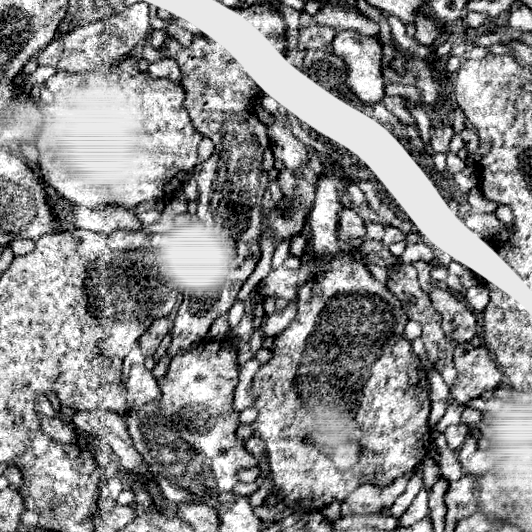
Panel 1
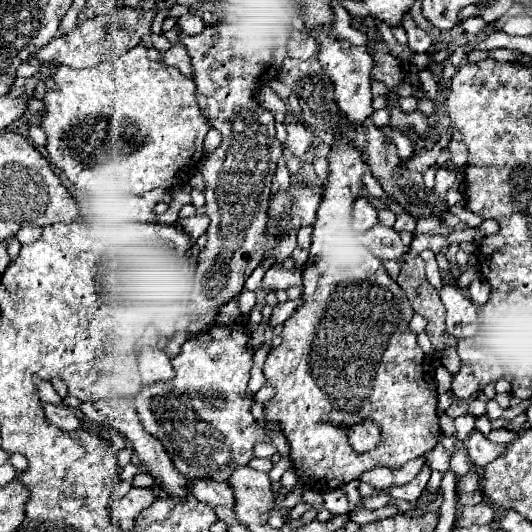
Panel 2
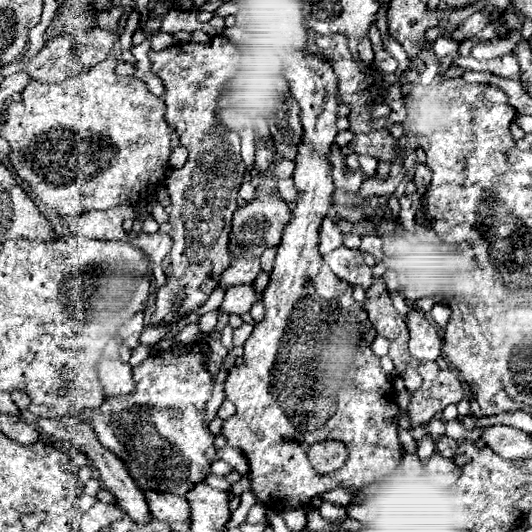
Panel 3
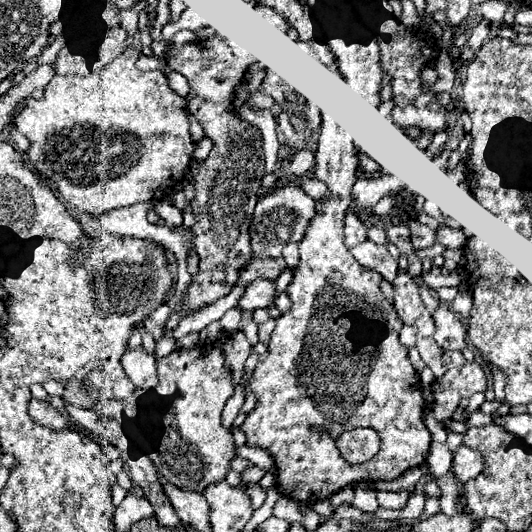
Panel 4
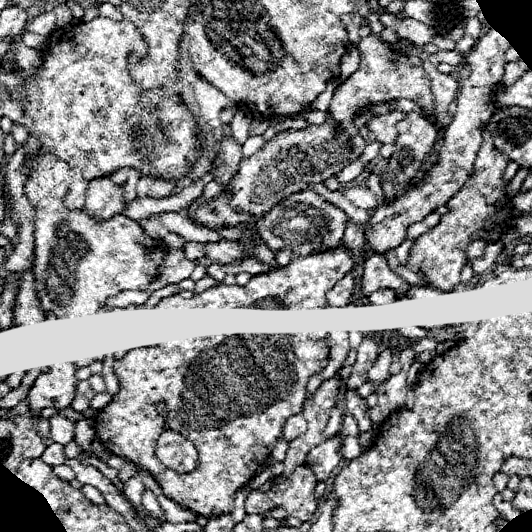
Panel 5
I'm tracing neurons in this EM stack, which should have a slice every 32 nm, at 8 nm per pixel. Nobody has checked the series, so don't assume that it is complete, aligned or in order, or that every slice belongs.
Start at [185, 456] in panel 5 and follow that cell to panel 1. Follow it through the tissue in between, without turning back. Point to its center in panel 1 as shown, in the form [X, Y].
[346, 457]

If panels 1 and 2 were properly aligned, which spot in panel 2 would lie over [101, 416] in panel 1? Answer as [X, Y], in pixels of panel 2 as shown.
[111, 403]

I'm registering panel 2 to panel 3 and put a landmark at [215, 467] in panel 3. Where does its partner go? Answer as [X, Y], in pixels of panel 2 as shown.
[255, 448]

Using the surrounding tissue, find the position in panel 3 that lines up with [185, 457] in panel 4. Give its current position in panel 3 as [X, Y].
[162, 458]

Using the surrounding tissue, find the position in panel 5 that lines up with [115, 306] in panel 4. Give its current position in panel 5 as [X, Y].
[132, 141]

